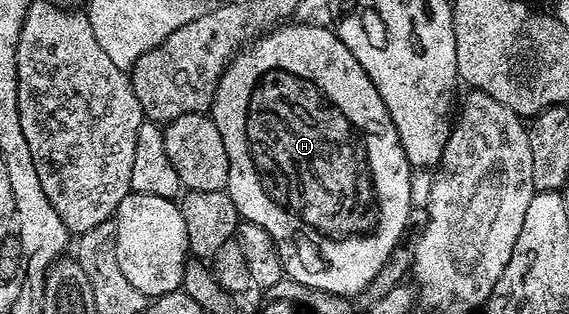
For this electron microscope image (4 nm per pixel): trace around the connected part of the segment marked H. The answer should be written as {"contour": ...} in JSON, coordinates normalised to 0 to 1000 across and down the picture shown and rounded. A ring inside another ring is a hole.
{"contour":[[[506,67],[455,115],[441,143],[431,146],[390,232],[369,363],[390,424],[390,462],[397,462],[401,624],[411,640],[415,675],[427,707],[460,717],[460,729],[475,742],[499,847],[501,879],[554,927],[571,927],[576,939],[599,946],[620,946],[619,939],[629,936],[638,914],[650,911],[654,885],[673,857],[675,838],[689,812],[689,796],[701,780],[703,758],[717,723],[717,682],[726,682],[721,589],[728,538],[717,522],[703,439],[692,411],[692,385],[685,385],[685,360],[671,309],[664,309],[657,258],[650,258],[643,220],[629,207],[622,169],[615,169],[615,156],[601,143],[589,96],[561,73]]]}

